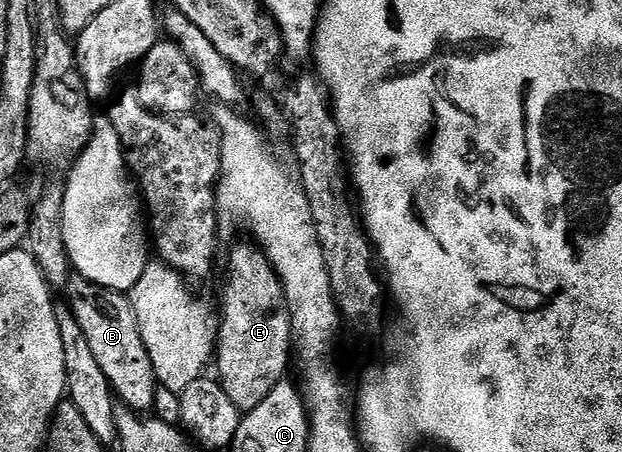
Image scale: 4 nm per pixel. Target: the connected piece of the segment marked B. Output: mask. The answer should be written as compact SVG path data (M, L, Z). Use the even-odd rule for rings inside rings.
M77 274L71 275L66 283L64 295L76 322L80 322L80 330L84 330L84 335L88 337L88 347L92 349L100 370L104 370L104 378L108 378L115 397L132 412L149 413L160 385L154 376L152 358L140 334L131 297L113 292L110 288L101 288L99 284Z

